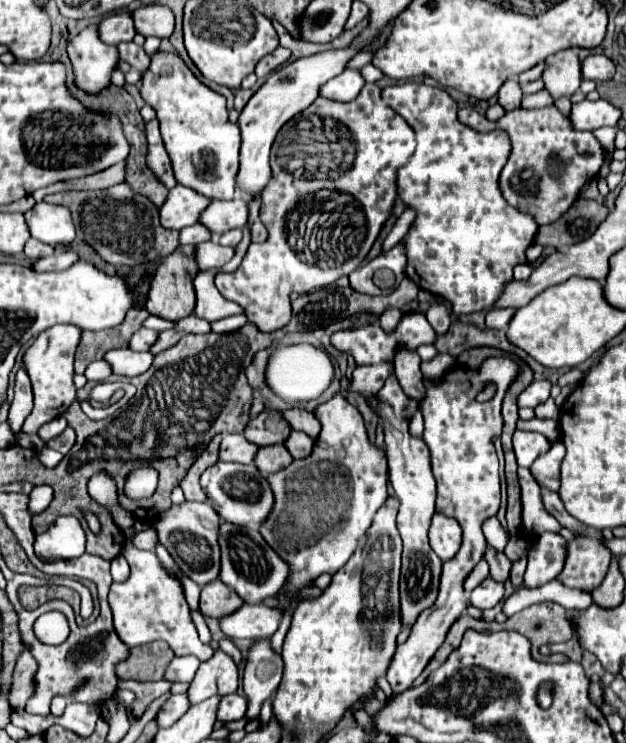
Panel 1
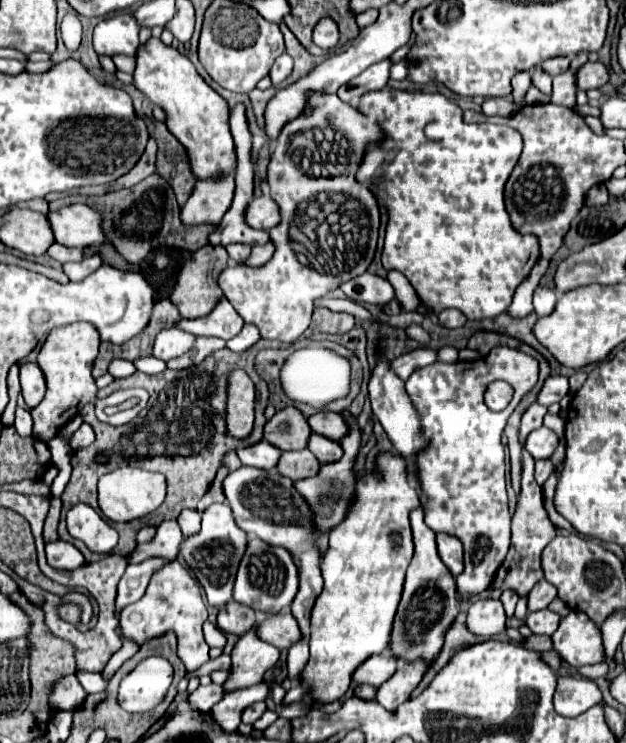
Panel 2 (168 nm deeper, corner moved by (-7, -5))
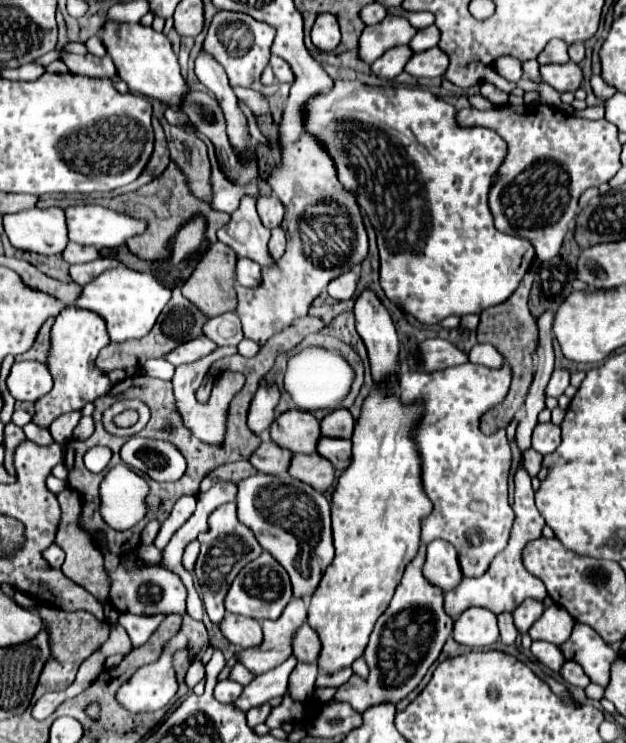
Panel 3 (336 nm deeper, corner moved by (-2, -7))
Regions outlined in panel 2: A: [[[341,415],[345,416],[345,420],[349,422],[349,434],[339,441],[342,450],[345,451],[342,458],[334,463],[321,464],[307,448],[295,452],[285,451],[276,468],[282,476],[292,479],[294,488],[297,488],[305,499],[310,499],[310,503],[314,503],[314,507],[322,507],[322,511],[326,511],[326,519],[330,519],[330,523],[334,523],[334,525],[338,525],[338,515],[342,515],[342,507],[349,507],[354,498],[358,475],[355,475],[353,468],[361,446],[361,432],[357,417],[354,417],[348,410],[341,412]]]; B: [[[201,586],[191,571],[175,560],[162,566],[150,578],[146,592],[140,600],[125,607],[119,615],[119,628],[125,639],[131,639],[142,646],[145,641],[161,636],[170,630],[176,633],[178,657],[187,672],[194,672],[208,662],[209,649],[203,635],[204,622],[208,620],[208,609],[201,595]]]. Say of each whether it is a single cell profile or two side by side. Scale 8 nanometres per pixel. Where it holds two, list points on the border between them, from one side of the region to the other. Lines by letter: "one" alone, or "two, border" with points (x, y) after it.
A: two, border (321, 464), (320, 470), (316, 474), (294, 482)
B: one

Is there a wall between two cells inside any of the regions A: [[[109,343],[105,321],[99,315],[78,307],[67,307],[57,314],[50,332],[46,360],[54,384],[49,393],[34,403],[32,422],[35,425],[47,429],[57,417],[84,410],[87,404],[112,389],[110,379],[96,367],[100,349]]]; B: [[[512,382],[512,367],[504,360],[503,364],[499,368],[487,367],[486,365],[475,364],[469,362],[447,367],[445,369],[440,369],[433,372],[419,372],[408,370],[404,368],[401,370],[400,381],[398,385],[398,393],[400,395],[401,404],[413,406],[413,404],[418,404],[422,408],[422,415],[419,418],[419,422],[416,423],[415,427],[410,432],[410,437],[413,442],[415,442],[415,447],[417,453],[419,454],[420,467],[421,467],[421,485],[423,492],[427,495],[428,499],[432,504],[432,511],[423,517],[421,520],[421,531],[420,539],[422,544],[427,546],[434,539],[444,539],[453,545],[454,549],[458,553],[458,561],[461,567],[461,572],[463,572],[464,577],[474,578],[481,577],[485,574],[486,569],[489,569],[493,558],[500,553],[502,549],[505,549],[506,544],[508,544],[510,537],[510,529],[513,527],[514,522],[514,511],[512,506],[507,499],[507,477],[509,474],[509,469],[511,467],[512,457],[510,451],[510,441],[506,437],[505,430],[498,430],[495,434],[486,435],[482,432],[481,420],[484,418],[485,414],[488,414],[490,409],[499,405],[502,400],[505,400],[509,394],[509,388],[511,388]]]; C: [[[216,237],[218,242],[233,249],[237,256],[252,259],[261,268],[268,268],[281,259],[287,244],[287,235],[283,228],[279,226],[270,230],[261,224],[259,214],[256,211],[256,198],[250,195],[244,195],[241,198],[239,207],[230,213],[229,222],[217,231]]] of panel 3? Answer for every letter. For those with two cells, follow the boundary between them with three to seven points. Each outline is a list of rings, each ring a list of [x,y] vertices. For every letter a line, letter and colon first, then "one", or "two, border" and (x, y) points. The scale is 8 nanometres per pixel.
A: one
B: one
C: two, border (270, 230), (267, 251), (273, 262)

